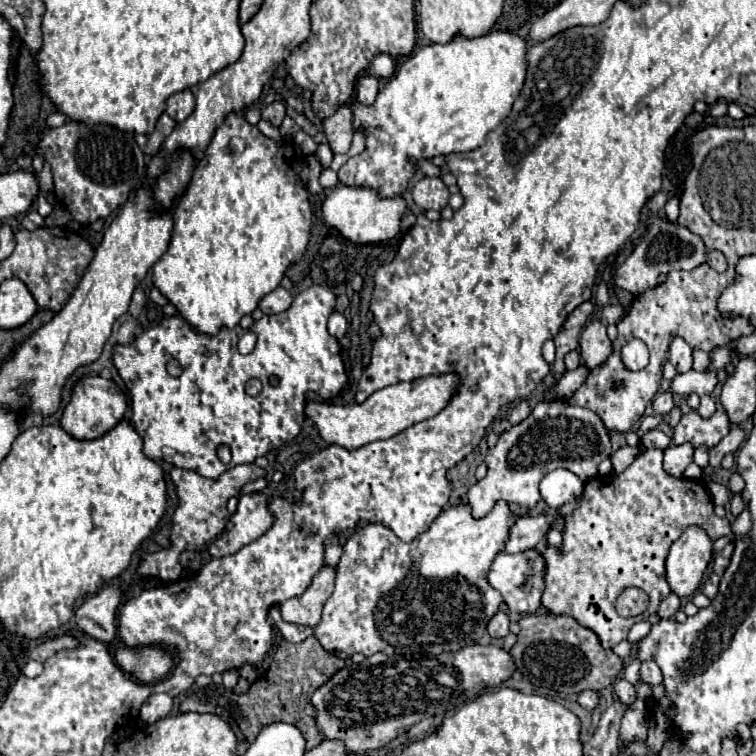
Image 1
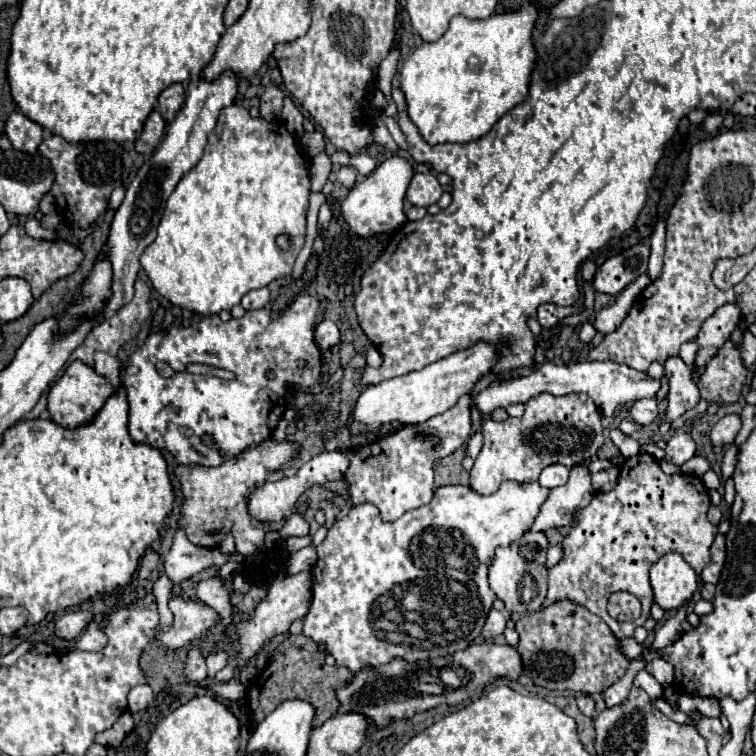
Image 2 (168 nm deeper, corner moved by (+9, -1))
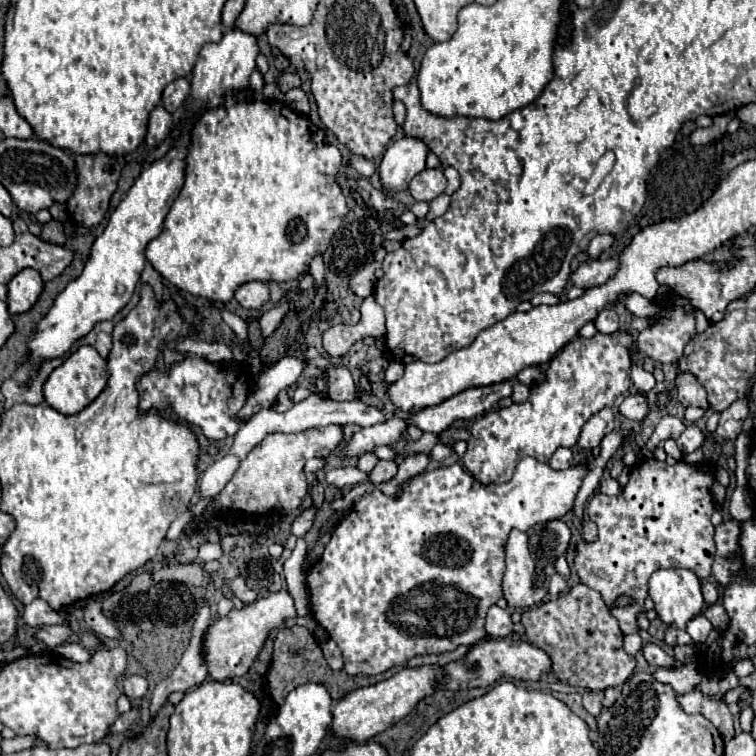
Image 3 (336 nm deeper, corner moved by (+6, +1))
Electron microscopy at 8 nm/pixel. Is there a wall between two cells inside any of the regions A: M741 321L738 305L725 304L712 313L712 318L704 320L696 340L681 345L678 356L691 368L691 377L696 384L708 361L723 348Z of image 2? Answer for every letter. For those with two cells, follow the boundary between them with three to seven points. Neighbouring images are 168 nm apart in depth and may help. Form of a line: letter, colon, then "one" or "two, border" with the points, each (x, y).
A: two, border (696, 340), (696, 354), (692, 364), (689, 366)

